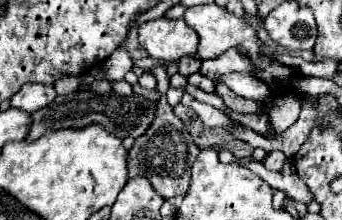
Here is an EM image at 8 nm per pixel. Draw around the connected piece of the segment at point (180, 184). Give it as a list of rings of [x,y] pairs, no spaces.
[[[158,66],[154,70],[150,70],[150,74],[154,74],[154,78],[158,80],[158,92],[162,96],[156,104],[156,112],[154,112],[154,120],[152,120],[150,128],[146,130],[146,134],[138,136],[132,144],[132,148],[128,150],[128,176],[130,178],[146,176],[148,182],[152,184],[152,188],[164,200],[168,200],[168,198],[174,198],[174,196],[184,196],[188,192],[190,168],[192,168],[194,160],[198,158],[200,150],[194,144],[194,140],[190,140],[190,134],[186,132],[184,122],[178,116],[174,116],[172,108],[166,102],[166,90],[170,88],[166,68]]]

